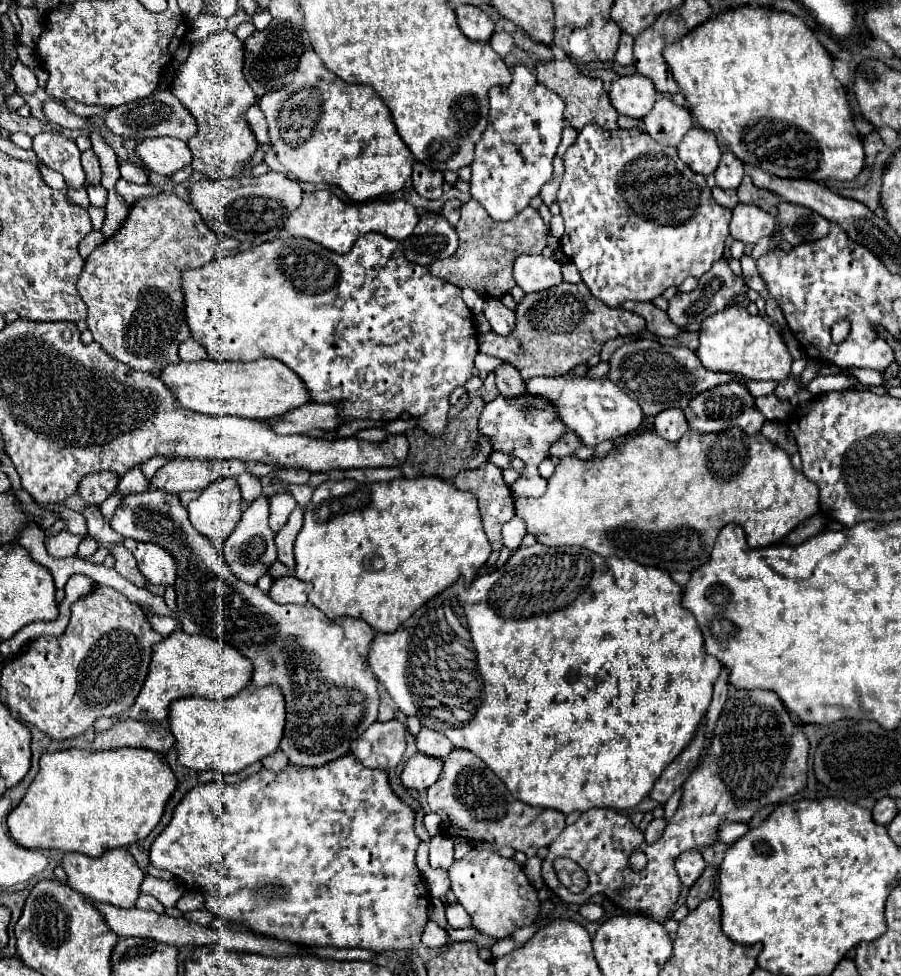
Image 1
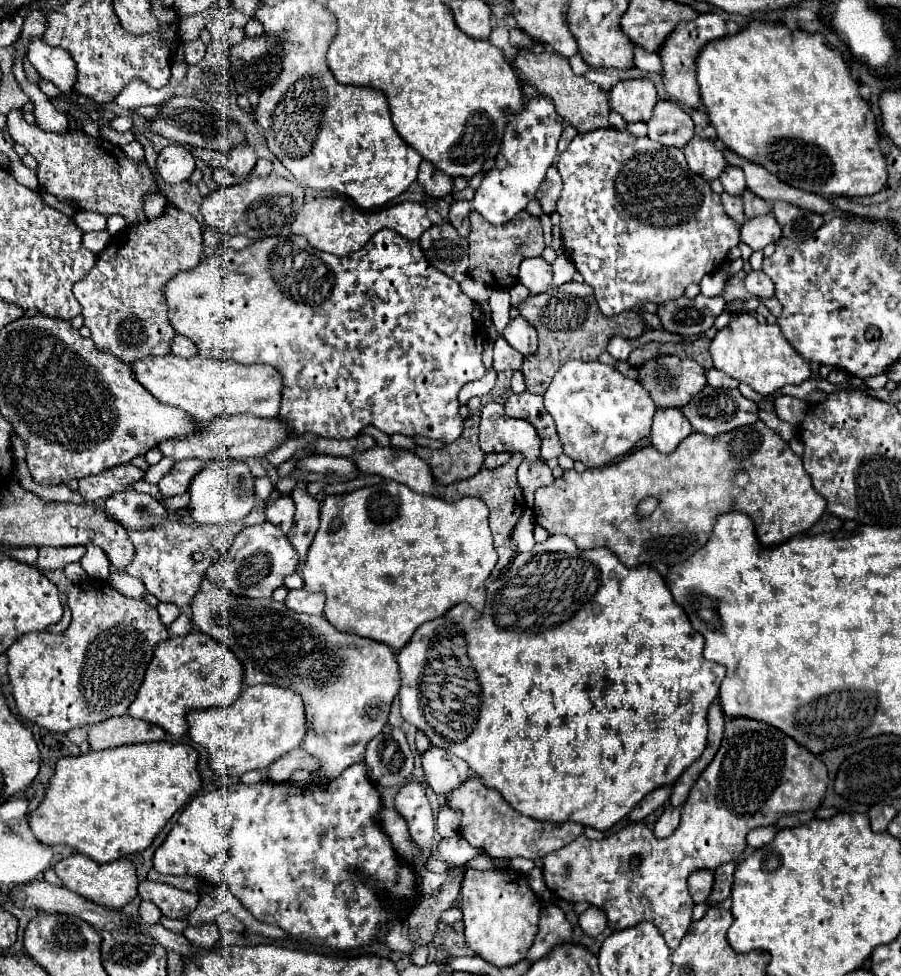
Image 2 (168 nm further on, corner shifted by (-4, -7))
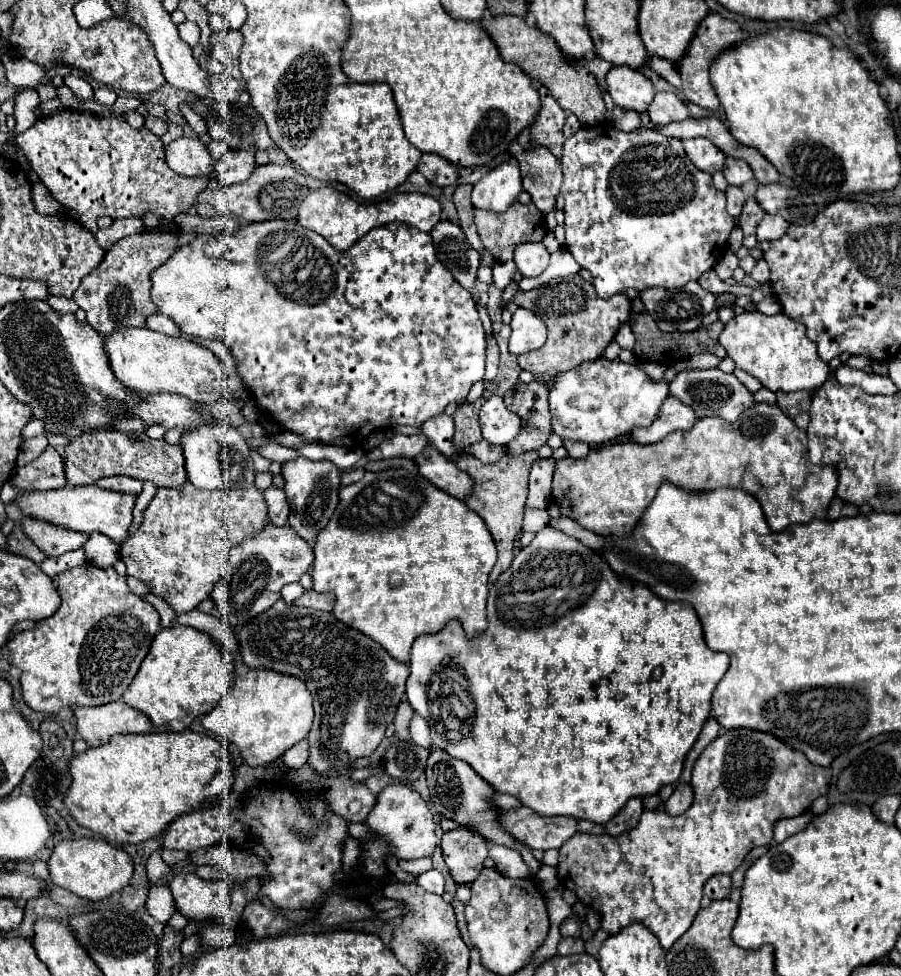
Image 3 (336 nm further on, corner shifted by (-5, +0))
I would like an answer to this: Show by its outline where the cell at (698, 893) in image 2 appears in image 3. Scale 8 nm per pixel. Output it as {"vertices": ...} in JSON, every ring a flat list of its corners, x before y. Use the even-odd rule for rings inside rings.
{"vertices":[[713,875,703,887,703,893,709,899,725,899,731,893,731,877,729,875]]}

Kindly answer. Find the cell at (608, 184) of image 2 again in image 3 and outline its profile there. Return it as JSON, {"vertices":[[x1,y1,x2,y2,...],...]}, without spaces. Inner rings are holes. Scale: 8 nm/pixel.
{"vertices":[[603,125,581,127,565,141,561,165,565,175,561,185,565,197,565,245,575,261,593,275,593,285,601,299,627,289,679,289,689,281,697,281,723,257,735,219,725,209,725,193,713,187,709,173,699,171,689,161,681,139,665,137,649,127,631,133,615,127,611,131]]}

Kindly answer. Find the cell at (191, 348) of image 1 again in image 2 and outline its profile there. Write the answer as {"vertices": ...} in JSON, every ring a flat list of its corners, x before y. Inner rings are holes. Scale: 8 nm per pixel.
{"vertices":[[176,334,170,340,170,354,180,356,180,358,194,358,194,356,198,356,198,348,190,338,186,338,182,334]]}

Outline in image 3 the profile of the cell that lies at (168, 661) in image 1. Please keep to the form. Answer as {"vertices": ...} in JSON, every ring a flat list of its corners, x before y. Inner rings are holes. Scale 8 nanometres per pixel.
{"vertices":[[173,625,157,633,123,701,145,713,157,731,185,731,197,717,213,709,231,685,233,665,221,657,213,637,193,627]]}

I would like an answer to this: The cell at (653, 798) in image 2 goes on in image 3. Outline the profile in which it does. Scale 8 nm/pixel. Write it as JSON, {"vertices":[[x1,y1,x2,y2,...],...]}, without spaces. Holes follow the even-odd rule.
{"vertices":[[633,797,625,803,625,807,605,825,609,835,621,835,629,829,633,829,643,813,643,801,639,797]]}

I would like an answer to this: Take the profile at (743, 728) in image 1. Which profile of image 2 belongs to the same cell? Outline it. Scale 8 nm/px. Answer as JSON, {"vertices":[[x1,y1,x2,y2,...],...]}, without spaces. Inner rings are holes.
{"vertices":[[728,720,720,750,692,786,682,806,680,826,668,838,658,840,643,822,630,824,602,840,578,836,572,844,544,856,544,880,558,898,566,902,588,902,600,908,610,928,616,932,640,922,652,922,664,936,668,948,676,950,692,922,694,900,688,892,688,876,696,870,716,870,724,862,736,860,748,848,746,834,752,828,770,826,782,814,816,810,824,800,826,786,828,772,820,756,812,756,806,748,800,748,800,744,784,736,784,732,776,732,776,728,768,728,766,724,754,720],[634,858,640,860,636,868,630,866]]}

